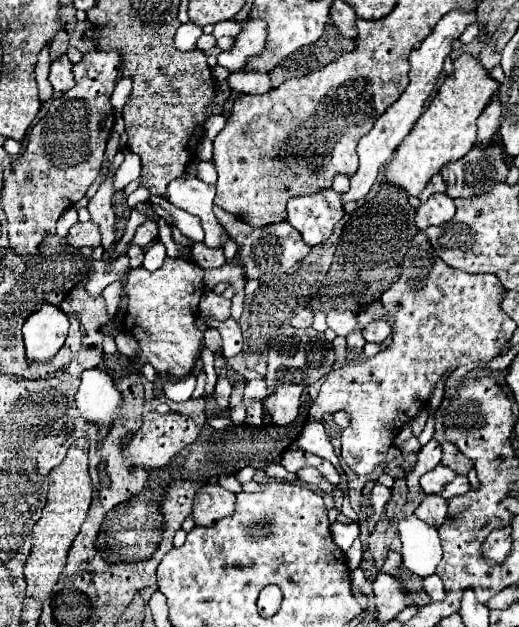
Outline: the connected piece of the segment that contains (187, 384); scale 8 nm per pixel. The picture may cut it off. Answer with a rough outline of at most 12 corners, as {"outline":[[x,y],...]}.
{"outline":[[193,376],[167,380],[163,392],[173,402],[185,402],[195,390]]}

